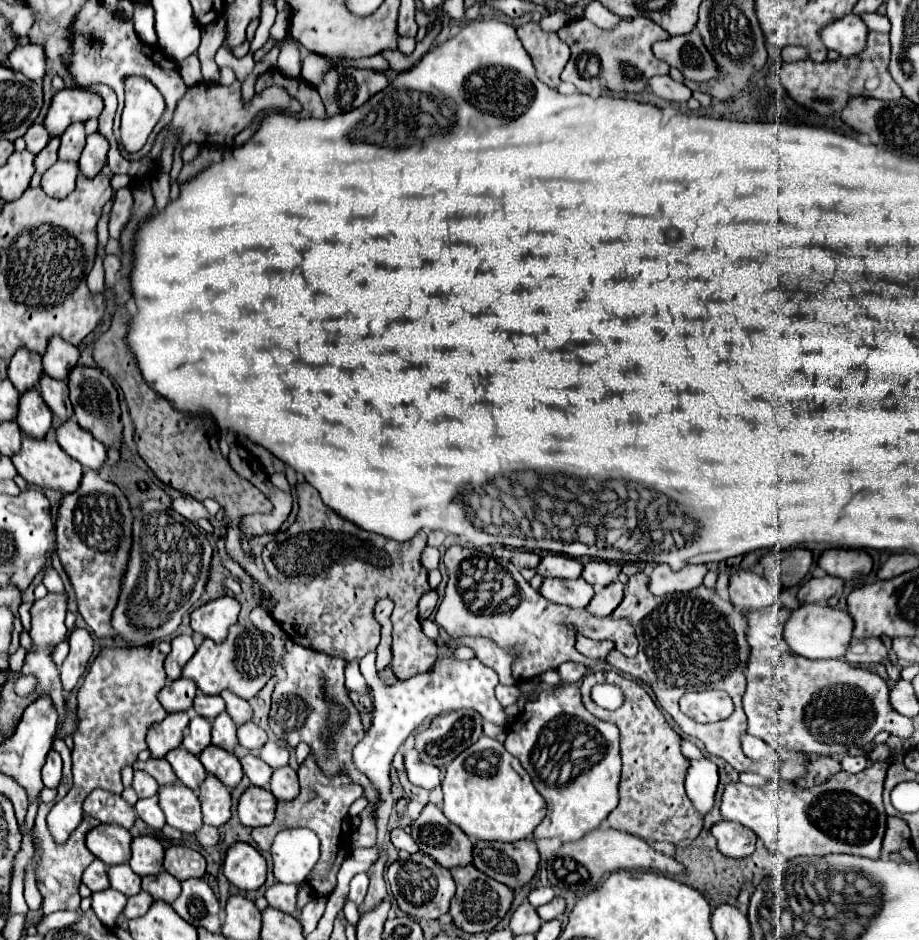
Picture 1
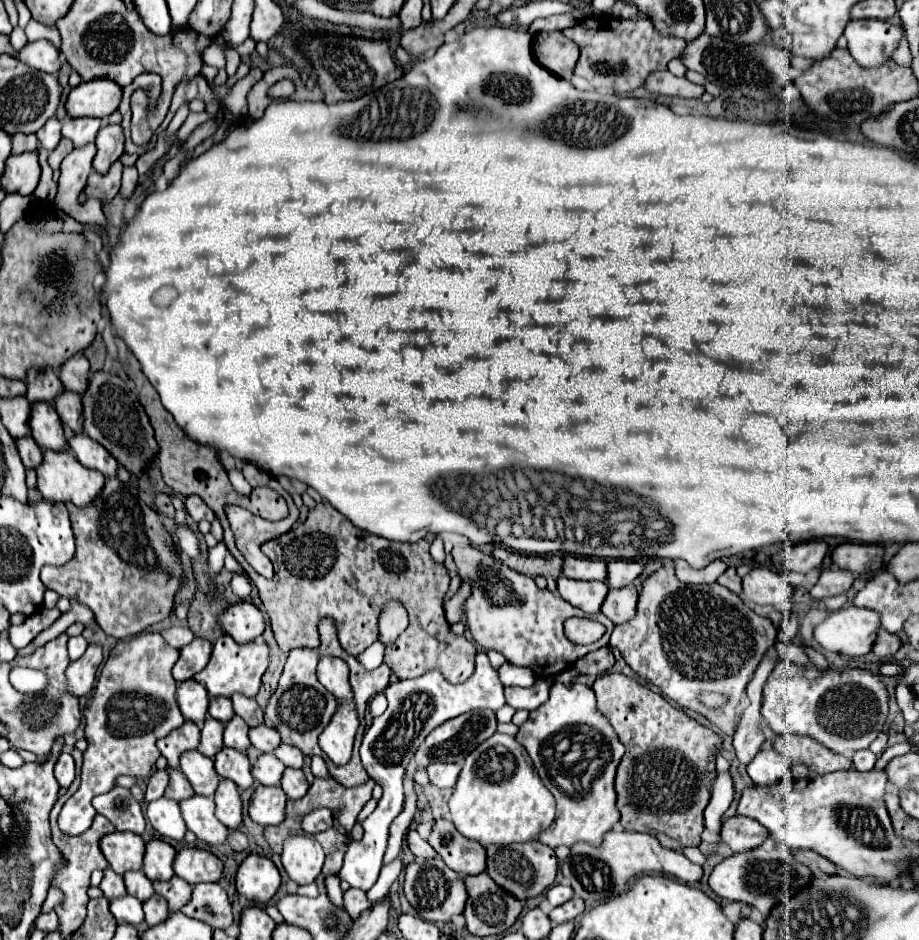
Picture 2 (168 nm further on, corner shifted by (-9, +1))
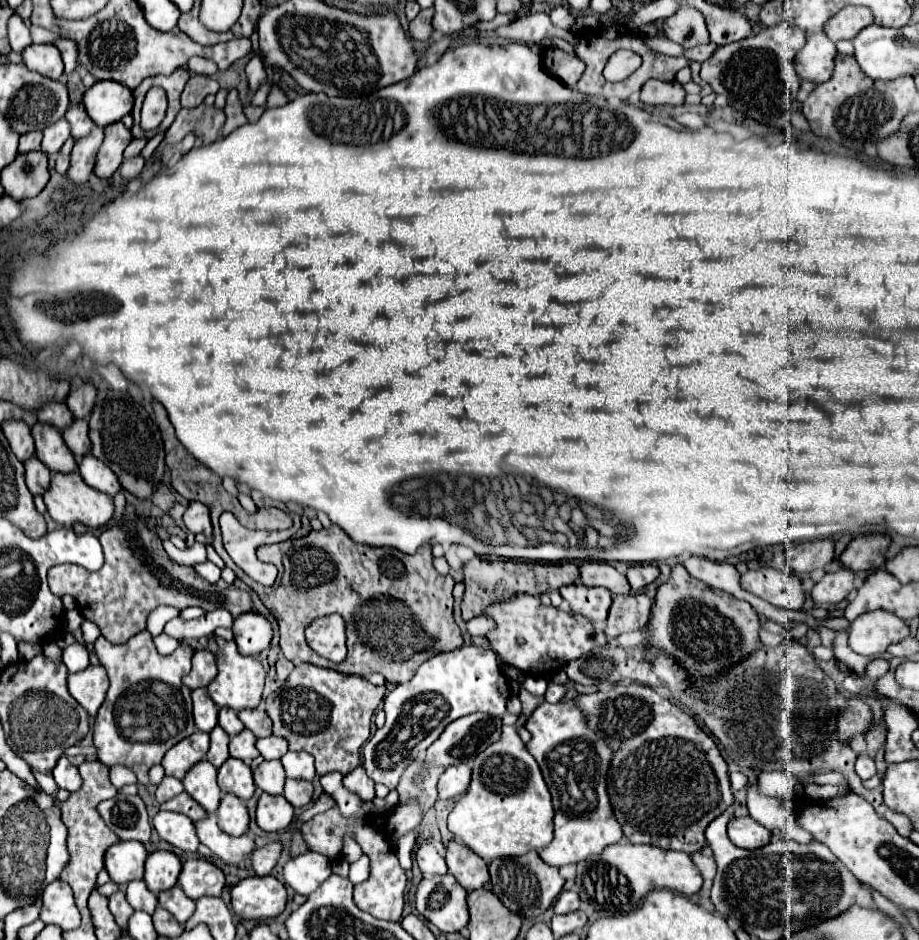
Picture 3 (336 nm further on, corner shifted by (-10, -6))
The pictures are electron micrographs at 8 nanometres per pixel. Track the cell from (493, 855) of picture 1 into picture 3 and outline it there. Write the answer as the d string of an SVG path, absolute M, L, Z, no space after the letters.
M528 852L518 858L496 858L490 862L488 870L490 870L490 884L494 894L502 900L502 904L508 910L516 912L522 918L542 914L554 902L554 898L560 894L564 886L564 878L560 876L558 868L546 864L538 856L538 852Z

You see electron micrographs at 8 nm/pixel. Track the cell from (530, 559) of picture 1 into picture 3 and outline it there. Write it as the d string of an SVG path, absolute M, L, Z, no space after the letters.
M476 556L464 566L464 600L462 600L462 618L470 620L482 614L482 608L494 600L510 598L518 592L540 596L548 588L560 588L566 584L574 584L578 580L578 566L572 562L562 564L540 564L540 562L514 562L514 560L496 560Z

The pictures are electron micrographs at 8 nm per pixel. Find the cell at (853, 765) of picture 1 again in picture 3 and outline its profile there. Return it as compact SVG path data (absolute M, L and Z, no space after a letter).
M860 754L858 760L856 760L856 774L862 778L862 780L868 780L876 774L876 766L874 766L874 760L868 756L868 754Z

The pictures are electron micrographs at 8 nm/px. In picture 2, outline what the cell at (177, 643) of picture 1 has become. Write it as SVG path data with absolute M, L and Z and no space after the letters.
M207 639L191 641L187 647L181 649L181 657L173 667L173 677L177 681L185 681L185 679L191 679L201 669L205 669L211 657L211 649L213 645Z

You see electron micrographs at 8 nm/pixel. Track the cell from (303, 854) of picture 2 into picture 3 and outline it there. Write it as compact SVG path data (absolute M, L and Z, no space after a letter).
M306 852L286 862L284 866L284 880L286 884L298 892L298 894L312 894L328 876L330 870L330 858L322 856L318 852Z

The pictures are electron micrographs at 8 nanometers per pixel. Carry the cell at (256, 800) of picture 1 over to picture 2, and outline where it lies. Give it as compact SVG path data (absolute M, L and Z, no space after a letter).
M259 785L251 797L249 817L263 827L279 825L285 819L285 801L287 795L281 787Z

